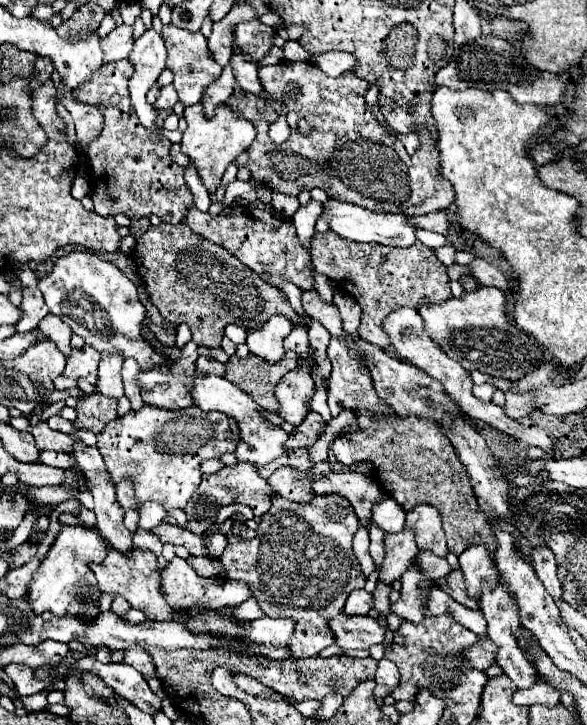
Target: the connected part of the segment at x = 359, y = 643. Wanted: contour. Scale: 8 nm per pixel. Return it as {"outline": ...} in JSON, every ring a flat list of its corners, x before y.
{"outline":[[340,614,332,620,332,632,340,650,368,650,384,640,386,630,370,616,346,616]]}

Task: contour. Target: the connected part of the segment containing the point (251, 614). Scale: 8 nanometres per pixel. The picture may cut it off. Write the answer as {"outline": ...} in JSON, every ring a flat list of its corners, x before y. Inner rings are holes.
{"outline":[[246,600,242,604,236,604,232,608,232,618,234,620,256,620,256,618,262,618,264,614,260,614,260,608,256,606,256,600]]}

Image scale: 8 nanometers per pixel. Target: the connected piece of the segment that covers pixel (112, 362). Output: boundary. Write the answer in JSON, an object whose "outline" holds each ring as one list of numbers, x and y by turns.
{"outline":[[102,354,102,362,100,362,100,370,98,370,100,380,96,384,100,394,112,396,116,400,124,396,122,378,120,378,122,362,124,362,124,358,120,358,118,354]]}

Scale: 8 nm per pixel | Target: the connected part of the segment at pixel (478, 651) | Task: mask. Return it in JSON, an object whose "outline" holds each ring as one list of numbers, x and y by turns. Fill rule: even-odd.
{"outline":[[488,638,478,640,478,644,474,648,464,652,464,658,472,664,472,668,486,670,496,662,496,646]]}

